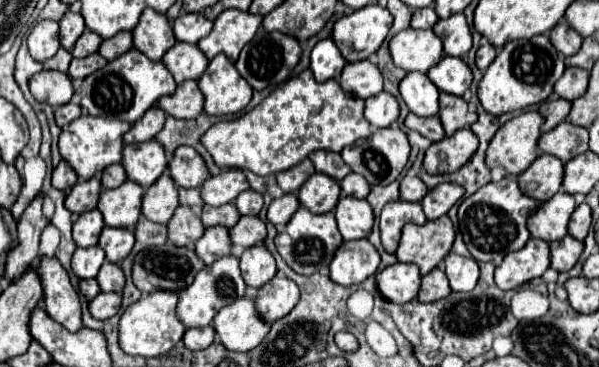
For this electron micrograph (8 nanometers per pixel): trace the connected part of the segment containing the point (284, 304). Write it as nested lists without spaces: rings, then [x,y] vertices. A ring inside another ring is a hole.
[[[272,277],[262,289],[258,289],[256,309],[264,321],[274,323],[286,317],[298,303],[298,285],[286,277]]]

